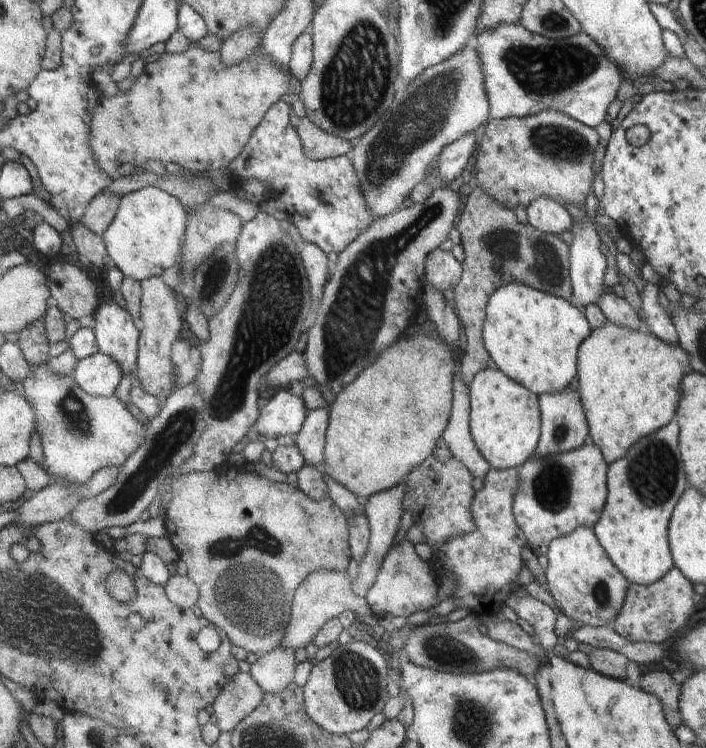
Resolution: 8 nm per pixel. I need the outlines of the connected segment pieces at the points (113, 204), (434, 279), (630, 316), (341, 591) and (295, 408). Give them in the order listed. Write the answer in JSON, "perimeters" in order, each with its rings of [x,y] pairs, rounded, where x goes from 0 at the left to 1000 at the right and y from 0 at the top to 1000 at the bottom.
{"perimeters":[[[[154,253],[130,269],[123,278],[123,286],[118,290],[118,297],[127,303],[130,310],[146,314],[153,310],[159,298],[164,294],[164,287],[171,278],[173,263],[159,259]]],[[[616,334],[605,348],[605,372],[623,390],[646,385],[656,376],[656,352],[642,336]]],[[[868,388],[856,389],[856,393],[847,398],[846,410],[867,433],[890,441],[905,441],[907,424],[895,414],[895,409],[887,404],[887,400],[875,397]]],[[[450,762],[439,767],[419,795],[414,837],[408,842],[408,853],[402,853],[398,865],[416,872],[436,866],[442,858],[446,858],[456,841],[477,824],[484,824],[490,816],[501,817],[506,824],[513,825],[531,821],[521,801],[511,798],[503,790],[501,775],[487,762]]],[[[418,517],[399,520],[370,545],[370,561],[361,567],[360,582],[377,586],[412,583],[418,586],[429,578],[439,545],[431,529],[418,523]]]]}

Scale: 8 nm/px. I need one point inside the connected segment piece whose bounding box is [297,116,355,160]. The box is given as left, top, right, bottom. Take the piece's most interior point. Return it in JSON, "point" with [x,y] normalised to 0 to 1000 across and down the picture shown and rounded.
{"point":[452,193]}

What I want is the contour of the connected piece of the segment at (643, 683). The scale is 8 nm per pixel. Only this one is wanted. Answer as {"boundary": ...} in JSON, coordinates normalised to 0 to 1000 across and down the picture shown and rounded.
{"boundary":[[[941,896],[915,898],[907,908],[907,922],[925,928],[935,936],[941,947],[941,960],[952,976],[967,968],[962,943],[963,917],[965,914],[955,910],[952,901]]]}

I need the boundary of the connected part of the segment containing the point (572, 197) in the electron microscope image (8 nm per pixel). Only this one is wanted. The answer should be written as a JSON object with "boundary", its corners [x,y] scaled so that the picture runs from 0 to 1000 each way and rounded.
{"boundary":[[[785,147],[765,148],[752,156],[717,156],[714,160],[694,159],[688,171],[674,179],[674,219],[666,235],[677,242],[677,251],[691,255],[703,270],[729,281],[737,273],[748,278],[762,262],[776,262],[802,275],[816,273],[822,277],[831,274],[840,262],[839,243],[843,235],[843,203],[850,193],[850,182],[844,172],[816,163],[806,155],[799,155]]]}

